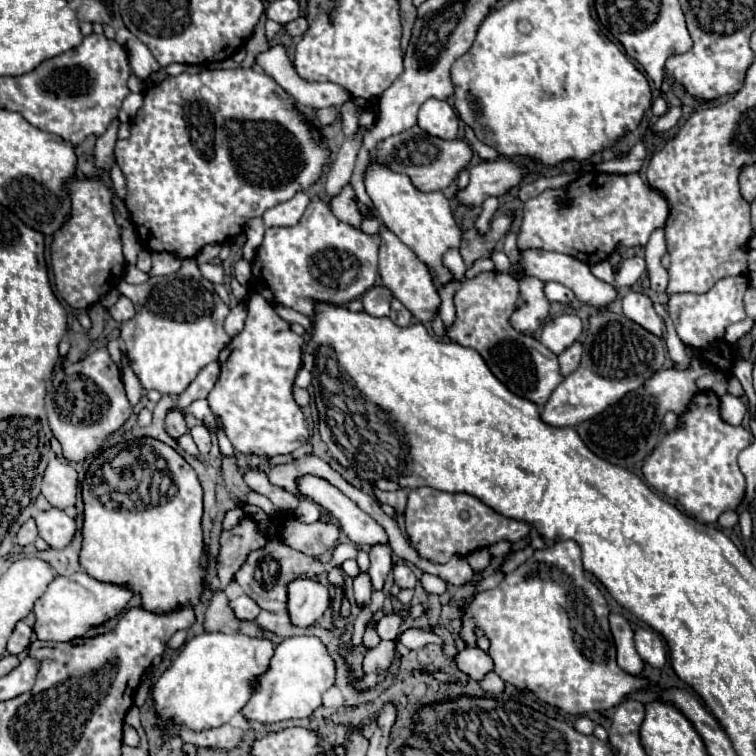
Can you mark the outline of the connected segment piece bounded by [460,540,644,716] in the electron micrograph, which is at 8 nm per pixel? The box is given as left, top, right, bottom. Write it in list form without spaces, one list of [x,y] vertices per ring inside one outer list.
[[[562,540],[562,542],[556,542],[556,546],[552,548],[546,548],[546,550],[536,550],[532,554],[532,558],[528,558],[524,564],[520,564],[512,574],[506,574],[504,580],[492,588],[492,590],[486,590],[486,592],[480,592],[474,596],[474,600],[466,606],[460,606],[460,612],[462,612],[462,630],[460,630],[460,638],[464,640],[466,646],[476,646],[476,630],[482,630],[486,634],[486,638],[490,640],[490,656],[494,660],[494,672],[508,684],[516,686],[518,690],[530,690],[536,698],[540,698],[542,702],[550,704],[550,706],[556,706],[568,714],[588,714],[588,712],[594,712],[594,710],[608,710],[612,706],[616,706],[626,694],[638,690],[644,686],[644,680],[638,678],[638,676],[630,676],[626,672],[622,672],[616,664],[616,648],[614,648],[614,638],[610,634],[610,626],[608,626],[608,616],[610,616],[610,608],[608,608],[608,602],[604,598],[604,594],[600,592],[600,588],[590,580],[586,578],[586,572],[582,568],[582,560],[580,560],[580,546],[574,542],[574,540]]]

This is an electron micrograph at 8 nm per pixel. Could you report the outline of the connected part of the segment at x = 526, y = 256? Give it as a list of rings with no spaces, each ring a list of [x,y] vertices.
[[[522,250],[520,252],[520,260],[518,260],[524,268],[524,274],[528,276],[536,276],[538,280],[542,282],[560,282],[568,288],[572,288],[572,292],[576,294],[576,298],[580,302],[586,302],[586,304],[592,304],[596,308],[606,308],[614,298],[616,298],[616,288],[612,288],[610,284],[598,280],[596,276],[592,276],[590,272],[590,266],[574,256],[566,256],[566,254],[560,254],[560,252],[546,252],[546,250]]]

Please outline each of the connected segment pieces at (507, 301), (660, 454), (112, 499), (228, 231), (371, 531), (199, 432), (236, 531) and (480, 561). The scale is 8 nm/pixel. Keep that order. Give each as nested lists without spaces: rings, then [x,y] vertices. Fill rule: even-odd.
[[[482,272],[472,280],[462,280],[462,288],[454,294],[456,320],[446,326],[446,336],[476,350],[490,372],[516,396],[522,396],[538,406],[544,406],[550,392],[564,380],[558,356],[540,344],[534,336],[522,334],[510,324],[510,316],[518,302],[518,282],[510,274]]]
[[[698,392],[692,398],[692,402],[686,408],[686,412],[684,412],[682,426],[676,428],[672,434],[666,434],[662,444],[658,444],[654,448],[654,452],[646,458],[646,462],[642,466],[644,478],[652,488],[656,488],[658,492],[662,490],[670,498],[676,498],[684,506],[684,510],[688,514],[692,514],[696,520],[700,520],[704,524],[716,522],[722,512],[736,510],[738,504],[742,502],[746,482],[744,482],[744,476],[742,476],[742,472],[738,468],[736,458],[738,458],[740,450],[744,450],[752,440],[750,438],[752,434],[746,428],[726,424],[720,418],[720,408],[718,406],[720,406],[720,400],[718,400],[718,396],[714,392]]]
[[[140,438],[140,440],[128,440],[128,442],[142,442],[142,478],[140,480],[150,480],[150,496],[146,498],[146,500],[142,500],[142,498],[136,498],[134,500],[134,496],[132,496],[132,492],[126,492],[126,494],[122,494],[122,492],[118,492],[118,488],[122,488],[122,486],[116,486],[112,492],[106,492],[104,496],[96,496],[94,492],[92,492],[92,486],[98,482],[98,484],[104,484],[104,472],[102,470],[108,470],[108,466],[112,464],[112,458],[108,458],[108,454],[102,454],[102,456],[98,456],[96,460],[94,460],[94,464],[92,464],[92,468],[90,468],[90,472],[88,472],[88,476],[86,476],[86,480],[84,480],[84,484],[82,484],[82,496],[84,496],[84,526],[82,526],[82,536],[84,536],[84,544],[82,544],[82,554],[80,554],[80,564],[82,564],[82,568],[92,576],[92,578],[96,578],[96,580],[100,580],[100,582],[106,582],[106,584],[116,584],[116,586],[124,586],[124,588],[128,588],[128,590],[132,590],[134,594],[140,594],[140,598],[142,598],[142,608],[144,610],[148,610],[148,612],[154,612],[154,614],[170,614],[170,612],[176,612],[176,610],[180,610],[182,606],[196,606],[196,604],[200,604],[200,598],[202,598],[202,594],[204,594],[204,576],[206,576],[206,570],[202,568],[202,560],[204,560],[204,556],[206,556],[206,552],[204,552],[204,538],[202,538],[202,486],[200,486],[200,482],[198,482],[198,478],[196,478],[196,472],[190,468],[190,464],[174,450],[174,448],[170,448],[170,446],[166,446],[166,444],[162,444],[162,442],[158,442],[158,440],[152,440],[152,438]],[[146,464],[150,464],[150,474],[148,474],[148,478],[146,478],[146,474],[144,474],[144,470],[146,470]]]
[[[234,68],[234,70],[210,70],[202,74],[180,74],[176,78],[168,78],[160,84],[156,84],[152,90],[144,94],[144,106],[136,112],[134,120],[130,122],[130,138],[118,140],[116,142],[116,164],[120,166],[128,188],[126,194],[126,206],[130,210],[130,218],[138,230],[140,242],[146,246],[150,252],[170,252],[180,258],[192,258],[196,256],[206,244],[222,244],[224,240],[230,240],[240,234],[244,228],[246,220],[254,216],[262,216],[268,208],[290,200],[298,190],[306,190],[310,184],[314,184],[322,172],[322,166],[328,160],[328,146],[322,144],[320,132],[312,130],[304,114],[296,110],[296,104],[288,98],[288,94],[268,76],[262,72],[256,72],[254,68]]]
[[[304,474],[296,480],[298,492],[302,498],[310,498],[320,504],[326,512],[330,512],[344,534],[360,548],[372,546],[374,542],[388,542],[386,532],[374,518],[370,518],[364,510],[360,510],[346,494],[342,494],[328,480],[318,478],[314,474]]]
[[[194,426],[194,428],[190,428],[190,434],[192,434],[200,454],[206,456],[210,452],[210,434],[208,434],[206,426]]]
[[[244,518],[236,528],[222,530],[220,536],[220,554],[218,554],[218,578],[220,578],[220,590],[226,588],[226,584],[234,578],[238,566],[246,560],[246,554],[250,550],[256,550],[258,546],[264,546],[268,542],[268,536],[258,532],[254,520]]]
[[[480,548],[480,550],[470,552],[466,560],[468,560],[468,562],[474,566],[474,570],[482,572],[482,570],[484,570],[484,568],[490,564],[490,552],[488,552],[488,548]]]

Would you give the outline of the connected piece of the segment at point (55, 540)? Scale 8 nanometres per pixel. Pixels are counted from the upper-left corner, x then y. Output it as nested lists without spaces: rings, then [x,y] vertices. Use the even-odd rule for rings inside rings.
[[[50,508],[48,512],[36,512],[34,520],[38,524],[40,538],[44,538],[50,548],[66,548],[76,534],[74,518],[58,508]]]

